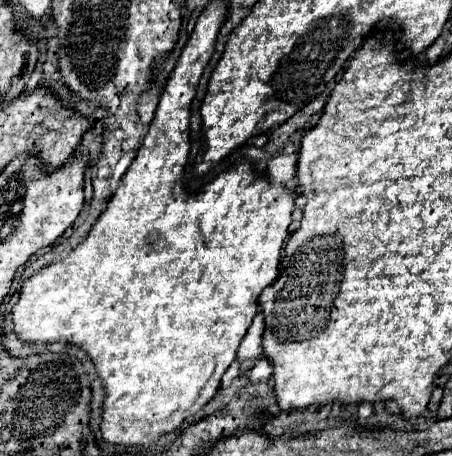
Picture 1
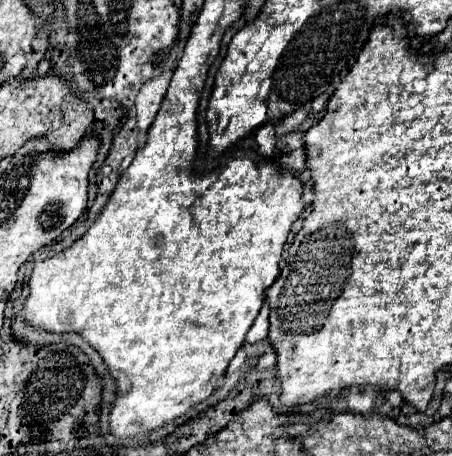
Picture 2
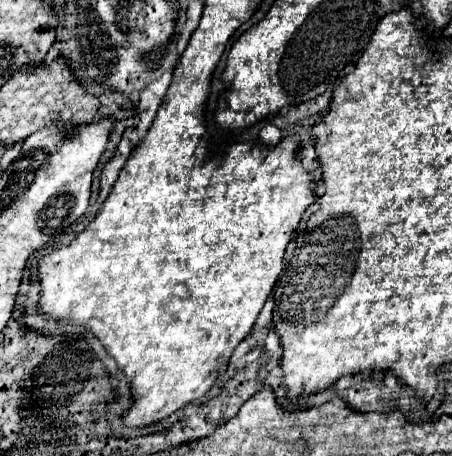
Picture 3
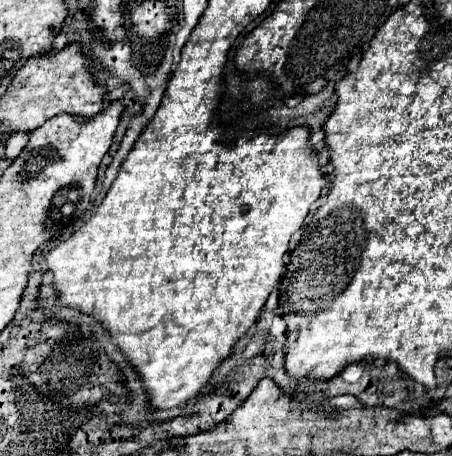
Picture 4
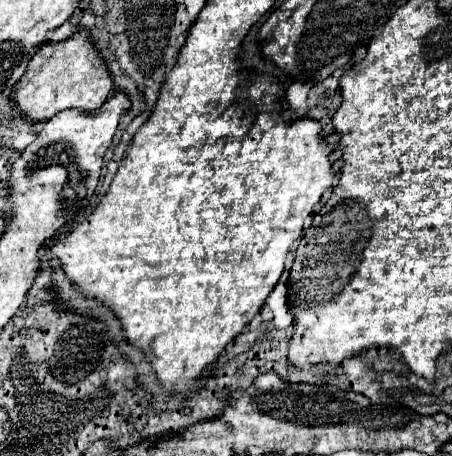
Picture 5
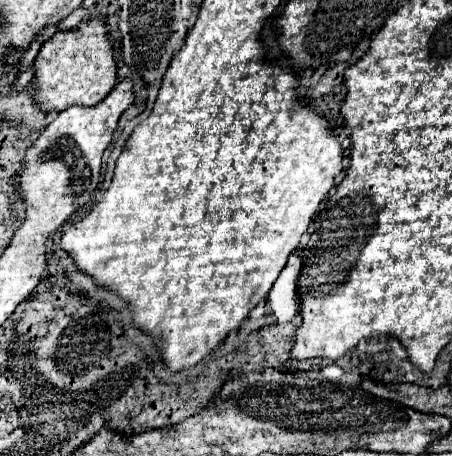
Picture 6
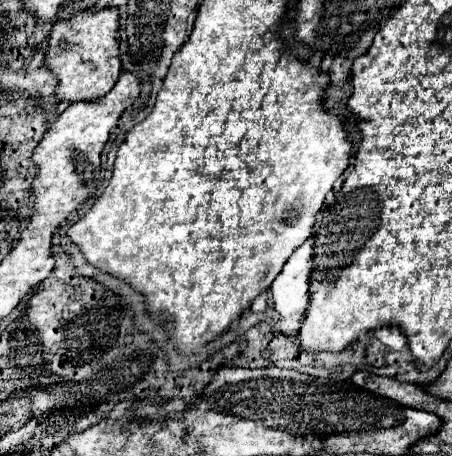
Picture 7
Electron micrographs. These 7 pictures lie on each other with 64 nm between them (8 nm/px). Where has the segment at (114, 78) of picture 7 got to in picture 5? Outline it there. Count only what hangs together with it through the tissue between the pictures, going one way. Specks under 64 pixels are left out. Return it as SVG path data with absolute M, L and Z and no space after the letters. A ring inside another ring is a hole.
M76 32L64 42L46 42L32 56L26 72L22 74L16 90L12 92L12 108L24 114L32 122L50 120L54 114L66 108L80 112L98 110L112 92L112 80L108 70L102 66L102 58L96 48L88 42L86 32Z

